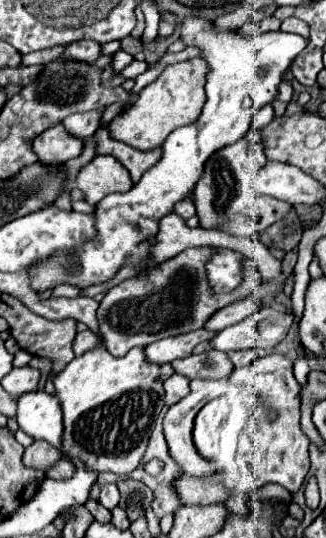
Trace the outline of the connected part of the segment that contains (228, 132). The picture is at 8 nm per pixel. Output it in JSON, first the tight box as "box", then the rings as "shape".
{"box":[30,16,308,292],"shape":[[[186,16],[180,22],[180,38],[186,46],[198,48],[200,58],[208,64],[206,74],[206,104],[202,116],[182,128],[176,128],[162,144],[162,160],[160,164],[146,170],[140,182],[124,192],[110,194],[96,206],[96,228],[98,238],[80,248],[78,262],[82,272],[78,276],[68,276],[64,254],[56,254],[30,270],[32,288],[44,292],[54,288],[56,284],[68,282],[80,288],[106,282],[112,278],[124,264],[124,258],[132,252],[132,248],[144,238],[152,238],[158,232],[158,220],[164,214],[174,210],[174,204],[188,196],[202,176],[204,162],[216,150],[240,140],[252,126],[256,110],[272,104],[278,98],[278,86],[282,76],[290,70],[292,58],[296,58],[306,46],[308,38],[292,32],[264,32],[260,36],[244,36],[240,30],[218,30],[214,20],[202,16]]]}

